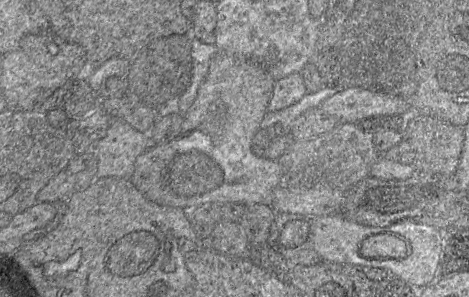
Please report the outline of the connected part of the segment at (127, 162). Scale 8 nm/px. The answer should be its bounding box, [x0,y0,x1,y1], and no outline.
[93,117,155,179]

